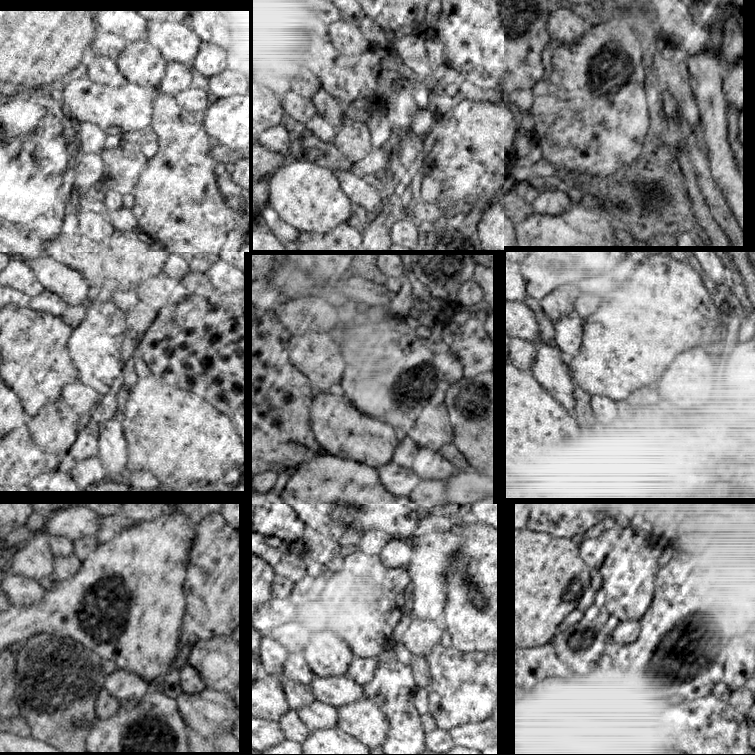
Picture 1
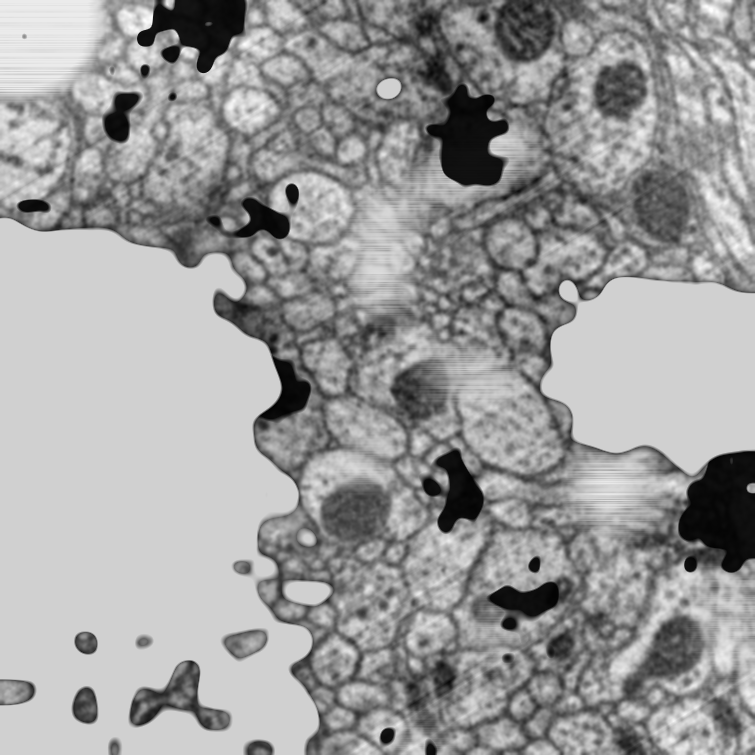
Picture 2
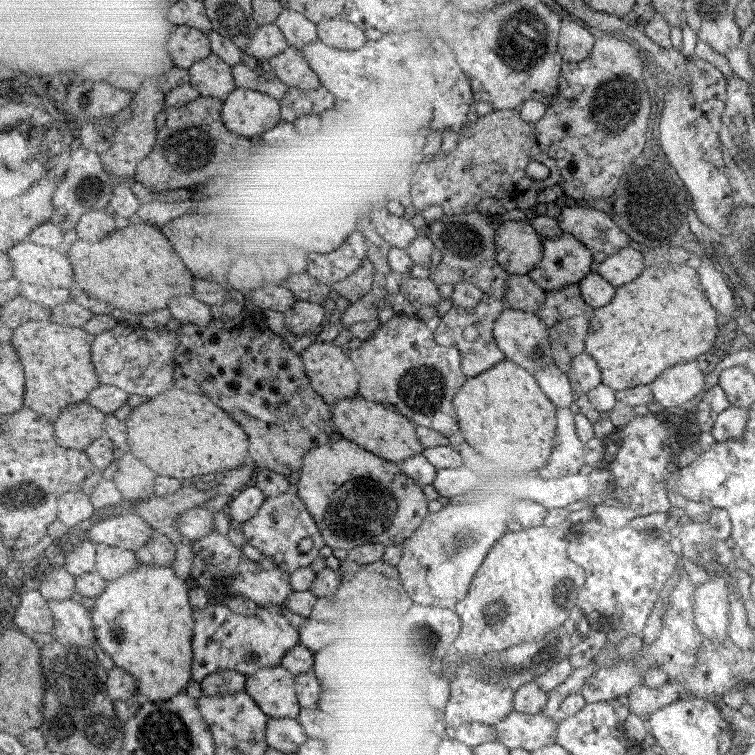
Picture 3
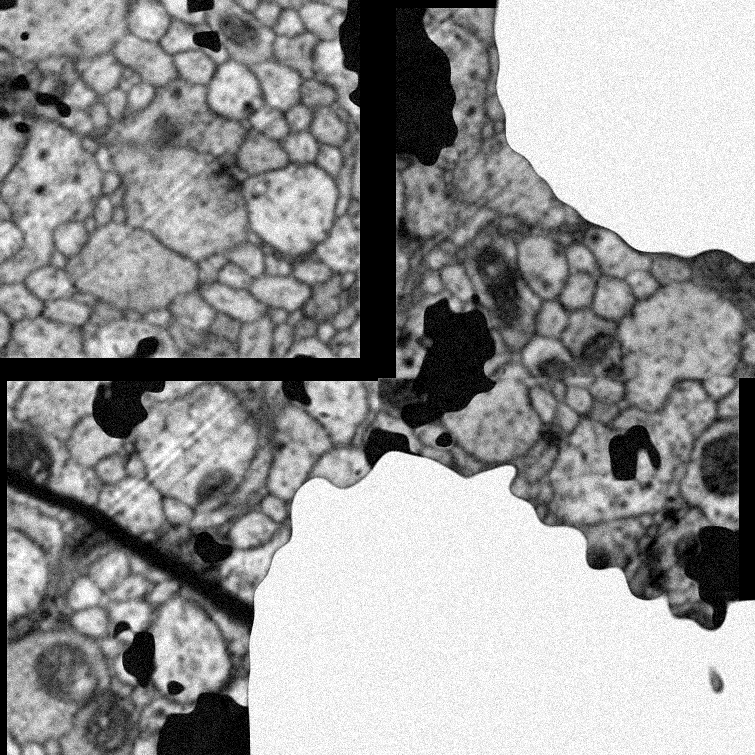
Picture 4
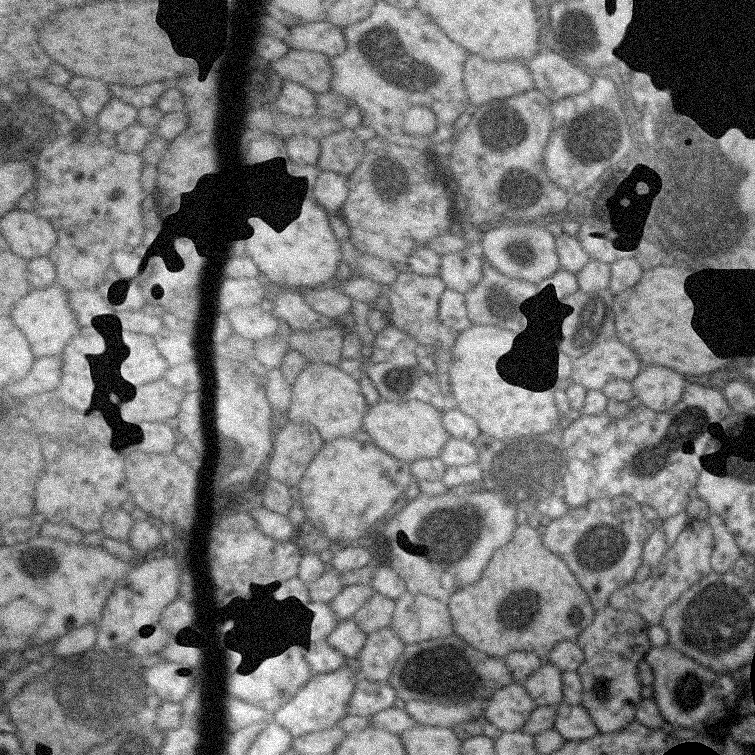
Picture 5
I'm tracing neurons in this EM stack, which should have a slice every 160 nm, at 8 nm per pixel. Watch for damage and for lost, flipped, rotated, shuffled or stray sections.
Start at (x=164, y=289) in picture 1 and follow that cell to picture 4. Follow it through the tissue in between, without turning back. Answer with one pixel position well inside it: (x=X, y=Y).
(x=190, y=311)

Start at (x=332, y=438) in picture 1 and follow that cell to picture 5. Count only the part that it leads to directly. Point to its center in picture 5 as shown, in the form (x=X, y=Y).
(x=409, y=431)

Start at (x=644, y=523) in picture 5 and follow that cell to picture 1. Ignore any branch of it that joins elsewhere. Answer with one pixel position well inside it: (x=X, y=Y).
(x=629, y=565)

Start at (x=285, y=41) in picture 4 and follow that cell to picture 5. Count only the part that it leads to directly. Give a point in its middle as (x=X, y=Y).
(x=310, y=69)

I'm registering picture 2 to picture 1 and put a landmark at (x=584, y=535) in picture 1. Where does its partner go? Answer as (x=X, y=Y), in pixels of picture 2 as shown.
(x=573, y=536)

